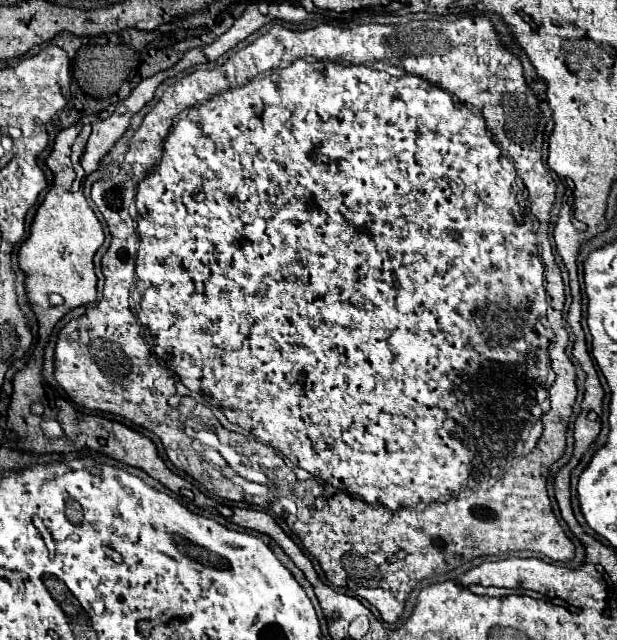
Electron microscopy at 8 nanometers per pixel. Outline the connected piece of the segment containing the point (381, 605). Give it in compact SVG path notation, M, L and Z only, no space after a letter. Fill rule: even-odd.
M465 16L465 18L459 18L459 20L455 20L455 22L447 22L447 20L421 20L421 22L409 22L409 24L399 24L399 26L395 26L395 24L387 24L387 26L381 26L381 24L365 24L365 26L357 26L357 28L351 28L351 30L347 30L347 28L335 28L335 26L329 26L329 24L319 24L319 26L309 28L309 30L287 30L287 28L281 26L281 24L275 24L267 34L259 36L255 42L251 42L249 46L241 48L241 50L235 52L231 58L227 58L227 62L225 62L223 66L217 66L217 68L213 68L213 70L197 70L197 72L193 72L193 74L189 74L189 76L185 76L185 78L181 78L177 84L169 86L169 88L165 90L165 94L161 96L161 100L145 114L141 128L139 128L139 130L135 132L135 136L131 138L129 150L127 150L125 160L123 160L123 166L125 166L125 168L121 168L119 174L115 174L115 176L111 176L111 178L105 178L105 180L97 180L97 182L93 184L93 188L91 188L91 200L95 202L95 206L97 206L99 212L103 214L103 218L105 218L105 222L107 222L107 226L109 226L109 232L111 232L111 236L113 236L113 238L111 238L111 246L107 248L107 252L105 252L103 258L101 258L101 270L103 270L103 274L105 274L103 298L99 300L99 304L97 304L95 308L89 308L81 318L71 320L71 322L61 330L59 340L57 340L57 346L55 346L55 378L57 378L57 382L59 382L61 388L71 396L71 400L73 400L75 404L79 404L79 406L83 406L83 408L89 408L89 410L101 410L101 412L119 414L119 416L123 416L125 420L131 420L133 424L137 424L137 426L141 426L141 428L153 432L155 436L159 436L159 440L163 442L163 448L165 448L169 460L171 460L177 468L181 468L183 472L187 472L189 476L193 476L197 482L201 482L211 494L215 494L215 496L219 496L219 498L241 500L245 494L243 494L241 488L231 486L231 484L223 478L221 470L219 470L213 462L209 462L209 456L207 456L207 454L209 454L209 446L218 450L226 462L241 462L245 466L263 472L267 478L271 478L273 486L267 484L267 488L269 488L271 492L267 492L267 494L263 494L263 496L253 496L253 504L263 506L263 508L269 508L269 510L273 510L277 516L283 516L285 522L287 522L287 526L299 536L299 540L301 540L303 546L309 550L309 554L321 564L321 568L323 568L327 580L329 580L331 584L339 586L339 588L351 590L353 596L367 600L371 606L375 606L375 608L381 612L381 618L383 618L385 622L389 622L389 624L393 624L393 622L401 616L403 606L405 606L405 602L407 602L407 598L409 598L409 592L411 592L421 580L425 580L425 578L429 578L429 576L433 576L433 574L447 574L447 572L459 568L461 562L471 562L473 558L479 558L479 556L501 556L501 554L519 552L519 550L539 552L539 554L545 554L547 558L557 560L557 562L569 562L569 560L573 560L573 556L575 556L575 546L573 546L573 542L565 536L561 524L557 522L557 518L555 518L555 514L553 514L553 510L551 510L549 494L547 494L547 476L549 476L549 468L553 466L553 462L557 462L557 460L563 456L563 450L565 450L565 430L567 430L569 418L571 418L571 414L573 414L573 404L575 404L575 398L577 398L577 386L575 386L577 372L575 372L573 362L571 362L569 356L565 354L565 349L569 344L569 336L562 320L562 310L566 297L551 298L551 294L548 294L545 289L547 281L545 279L545 266L541 259L539 238L541 238L541 240L547 238L549 214L551 214L551 208L553 208L553 204L555 204L555 180L549 176L549 172L547 172L547 168L543 166L543 160L541 160L543 132L545 132L545 120L543 120L543 116L541 116L541 110L539 110L539 104L537 104L535 94L533 94L533 92L529 90L529 86L525 84L521 60L519 60L513 52L509 52L509 50L505 48L505 44L499 40L499 36L497 36L497 32L495 32L495 28L493 28L493 24L491 24L491 20L489 20L487 16ZM409 58L415 58L415 76L421 76L421 78L415 78L415 76L411 76L411 74L407 74L407 76L403 76L403 78L395 78L395 76L389 76L387 72L371 70L371 68L367 68L367 66L347 66L347 62L349 62L349 64L369 64L369 62L375 62L375 60L389 60L389 64L397 64L397 62L403 62L403 60L409 60ZM133 202L137 204L137 212L139 212L139 218L134 220L136 232L135 226L133 226L133 220L131 220L131 216L129 216L129 206L131 206ZM129 294L131 294L131 298L133 298L133 308L135 308L135 314L137 314L137 316L129 310ZM147 344L151 346L151 350L157 354L157 358L159 358L167 368L157 364L157 358L155 358L155 354L149 350ZM169 370L181 380L181 384L185 384L191 392L199 394L199 396L203 398L203 403L197 402L189 396L183 396L181 397L178 407L179 410L173 410L173 408L167 404L167 400L169 400L169 396L175 394L175 382L177 382L177 380L175 380L175 376L173 376ZM548 398L551 400L551 410L545 412L545 416L543 416L543 430L541 430L541 434L539 434L537 438L529 438L527 434L523 434L523 432L529 432L529 430L523 428L523 424L519 424L519 422L535 422L535 424L537 424L537 422L541 420L541 414L543 414L541 404ZM207 406L221 408L221 412L225 414L225 418L227 418L231 424L235 424L235 426L239 426L239 428L251 432L251 434L257 436L259 440L271 444L271 446L273 446L275 450L279 450L291 464L295 464L295 466L307 470L313 477L305 481L298 480L291 468L283 462L281 454L275 452L271 446L267 446L267 444L263 444L263 442L257 442L257 450L255 450L255 454L253 454L253 462L245 462L247 458L243 453L237 452L233 446L235 445L233 444L233 434L239 433L225 429ZM181 412L192 412L196 414L196 418L186 418L186 426L190 426L193 429L186 427L183 430ZM487 422L505 422L505 426L511 424L511 430L495 430L495 428L489 430L489 428L487 428ZM499 474L503 474L503 478L501 478L493 488L489 488L489 490L477 490L477 492L471 492L471 494L464 494L464 492L469 492L469 490L475 490L481 482L487 484L487 482L497 480ZM316 478L319 478L319 482L323 482L323 484L331 484L331 486L337 488L337 490L347 490L351 496L361 496L363 502L361 502L361 500L355 500L355 498L351 498L351 496L347 496L347 494L343 494L343 492L341 492L341 494L335 494L335 496L341 496L341 500L325 502L325 488L317 482ZM279 498L291 498L291 508L283 508L283 506L279 504ZM419 502L421 502L421 504L427 504L427 508L425 508L425 510L415 510L413 506L417 506Z

